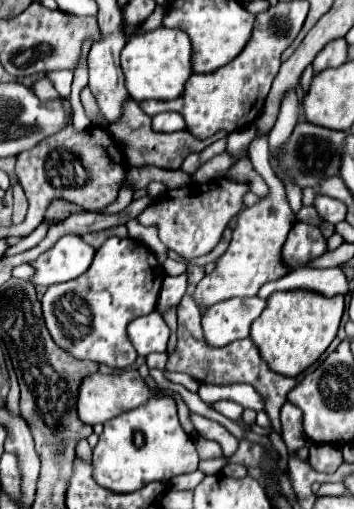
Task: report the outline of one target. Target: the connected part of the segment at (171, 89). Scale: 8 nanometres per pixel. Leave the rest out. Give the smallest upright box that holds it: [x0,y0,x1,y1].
[121,27,191,101]

